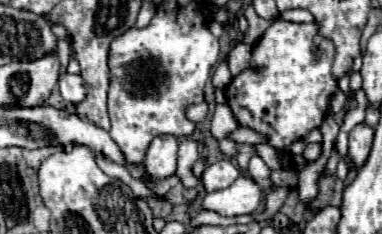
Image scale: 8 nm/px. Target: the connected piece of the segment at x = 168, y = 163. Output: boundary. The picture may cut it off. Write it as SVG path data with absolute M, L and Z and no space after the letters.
M174 135L156 137L144 159L144 167L148 169L148 173L152 173L156 181L166 179L176 173L176 163L178 163L178 139Z

